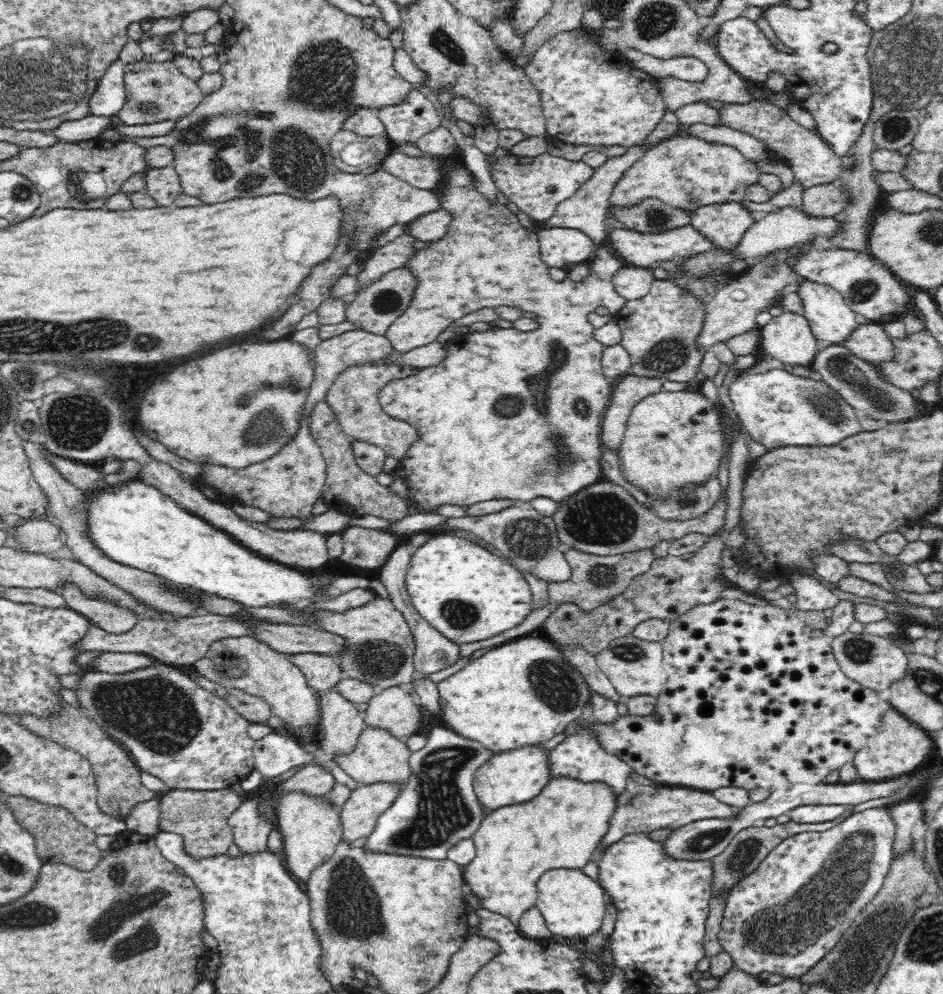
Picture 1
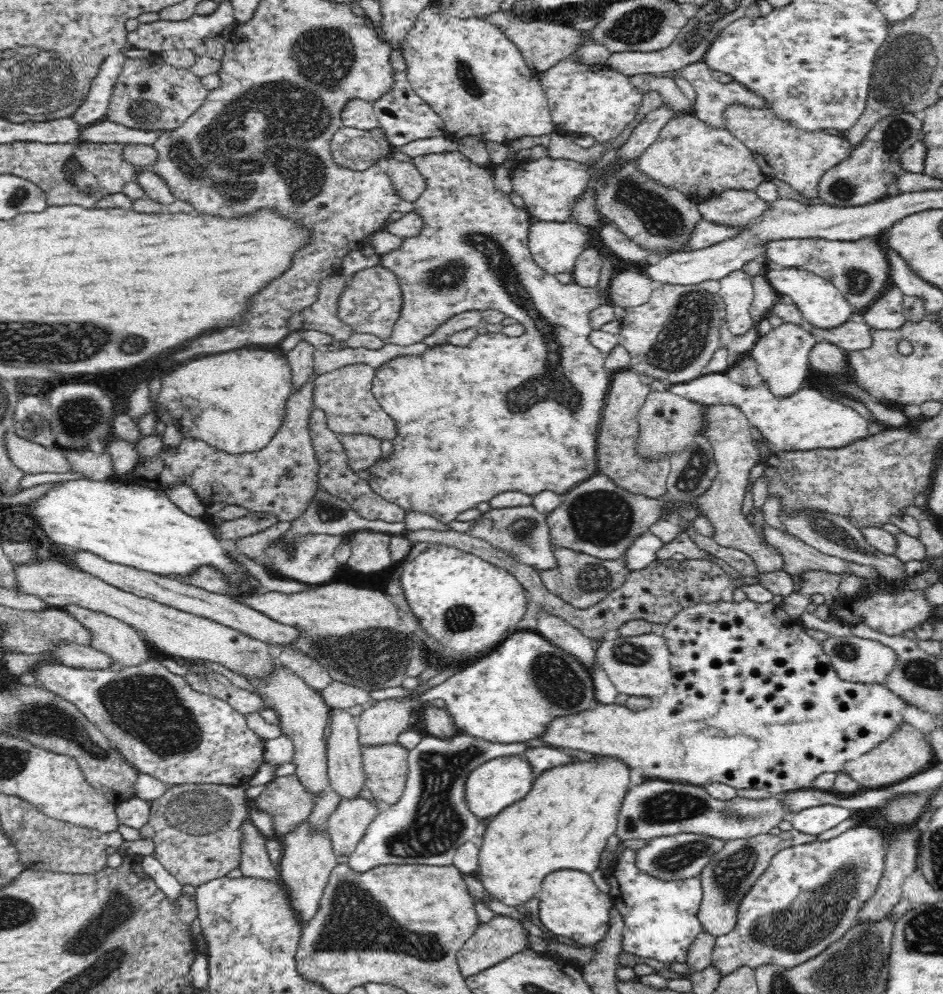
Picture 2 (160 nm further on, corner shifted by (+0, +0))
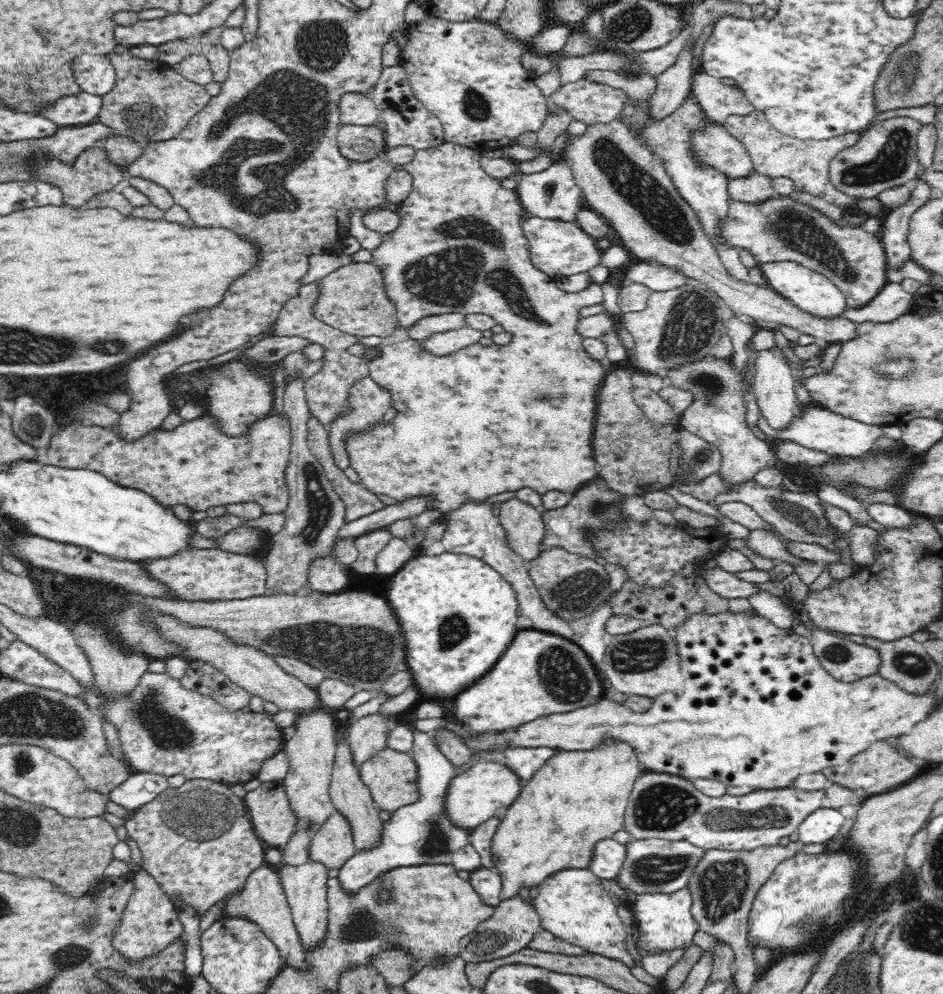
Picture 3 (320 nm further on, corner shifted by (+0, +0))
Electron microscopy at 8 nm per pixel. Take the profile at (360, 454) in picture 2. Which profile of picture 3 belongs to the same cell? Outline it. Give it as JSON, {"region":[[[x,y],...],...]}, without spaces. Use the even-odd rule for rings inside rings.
{"region":[[[368,374],[368,376],[362,376],[358,380],[354,380],[354,384],[348,391],[348,396],[346,396],[346,404],[344,404],[344,412],[328,424],[328,442],[330,444],[330,451],[332,451],[332,459],[338,468],[344,470],[350,466],[350,461],[348,460],[348,453],[346,452],[346,447],[344,447],[344,438],[346,434],[350,434],[352,431],[364,431],[368,429],[371,425],[378,423],[393,404],[393,398],[391,392],[380,386],[373,377]]]}

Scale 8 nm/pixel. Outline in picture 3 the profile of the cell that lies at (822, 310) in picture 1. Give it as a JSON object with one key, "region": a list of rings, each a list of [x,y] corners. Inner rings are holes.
{"region":[[[788,260],[786,262],[758,262],[758,267],[764,275],[771,289],[782,297],[790,300],[793,305],[810,315],[832,319],[841,317],[847,308],[848,300],[842,290],[832,283],[827,276],[806,268],[797,262]]]}

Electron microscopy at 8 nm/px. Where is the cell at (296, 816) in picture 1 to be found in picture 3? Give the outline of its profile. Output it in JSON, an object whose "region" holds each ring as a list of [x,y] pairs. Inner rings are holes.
{"region":[[[309,860],[306,864],[283,866],[280,868],[279,877],[302,946],[307,951],[321,947],[327,935],[329,915],[326,893],[326,882],[329,878],[326,867],[322,863]]]}

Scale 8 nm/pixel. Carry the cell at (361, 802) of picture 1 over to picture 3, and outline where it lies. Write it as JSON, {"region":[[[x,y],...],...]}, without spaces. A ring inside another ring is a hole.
{"region":[[[335,810],[312,838],[308,858],[322,863],[326,870],[339,870],[354,853],[351,827],[346,817]]]}

